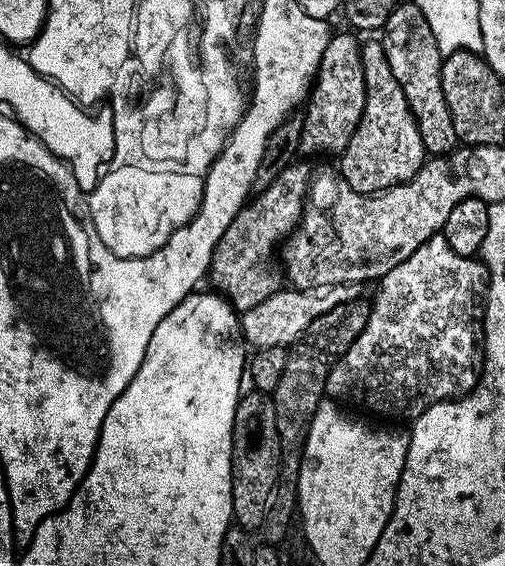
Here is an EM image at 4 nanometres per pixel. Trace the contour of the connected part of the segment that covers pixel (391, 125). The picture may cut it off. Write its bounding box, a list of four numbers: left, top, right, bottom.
[339,37,427,195]

